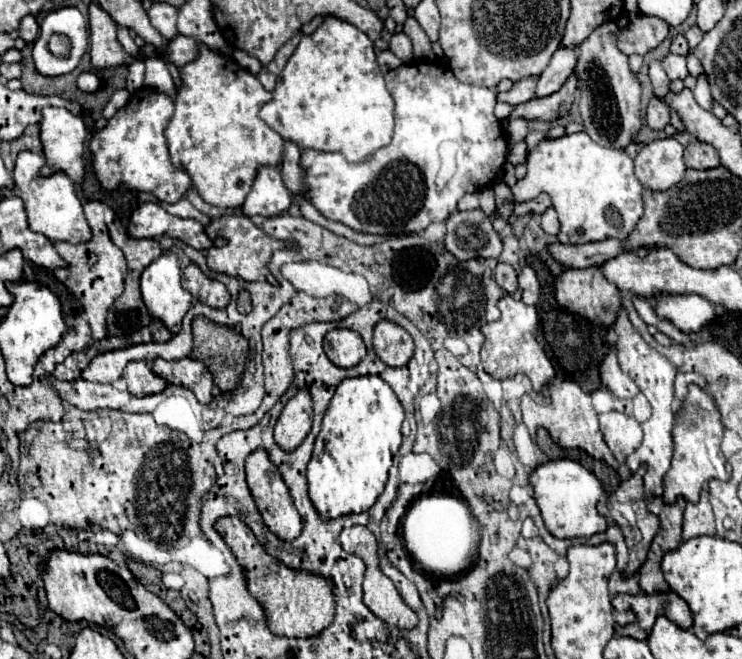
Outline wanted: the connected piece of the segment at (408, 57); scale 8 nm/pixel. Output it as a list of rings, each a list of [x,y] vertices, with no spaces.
[[[405,33],[392,34],[389,40],[389,48],[402,61],[406,61],[406,63],[412,61],[412,42]]]

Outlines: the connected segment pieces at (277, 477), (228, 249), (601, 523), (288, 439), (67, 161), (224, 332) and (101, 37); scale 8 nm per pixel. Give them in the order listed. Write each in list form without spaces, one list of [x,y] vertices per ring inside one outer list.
[[[256,449],[246,459],[246,481],[250,485],[250,491],[254,495],[254,501],[264,517],[264,523],[272,533],[276,533],[284,541],[294,541],[302,533],[302,517],[298,517],[298,511],[294,509],[294,499],[290,497],[290,491],[286,489],[286,483],[282,481],[282,475],[278,473],[278,467],[270,461],[268,453],[264,449]]]
[[[222,215],[220,219],[214,219],[206,231],[214,241],[214,245],[210,249],[206,249],[208,267],[216,273],[224,273],[224,275],[238,277],[244,281],[270,281],[276,285],[276,279],[270,275],[266,265],[274,251],[294,247],[290,241],[280,241],[280,239],[268,237],[246,215]]]
[[[570,459],[548,461],[532,471],[530,485],[534,487],[534,499],[540,507],[544,525],[554,537],[592,537],[608,529],[606,519],[598,513],[598,503],[604,497],[602,483],[580,463]]]
[[[302,387],[282,409],[274,429],[274,439],[284,451],[292,451],[310,433],[310,427],[312,427],[312,401],[308,389]]]
[[[46,107],[42,109],[42,121],[40,121],[40,137],[42,137],[42,147],[44,147],[44,157],[46,165],[50,167],[52,173],[64,171],[76,185],[82,183],[85,176],[84,170],[84,147],[88,136],[88,130],[83,118],[80,115],[73,115],[68,109],[60,107]]]
[[[196,317],[192,323],[192,335],[194,335],[194,347],[192,347],[192,359],[202,361],[208,371],[214,377],[214,383],[220,387],[220,391],[232,391],[246,367],[248,359],[248,341],[236,333],[234,329],[216,325],[204,317]]]
[[[96,3],[88,7],[90,17],[90,59],[96,69],[130,65],[134,59],[124,53],[122,45],[116,39],[116,23],[110,15]]]

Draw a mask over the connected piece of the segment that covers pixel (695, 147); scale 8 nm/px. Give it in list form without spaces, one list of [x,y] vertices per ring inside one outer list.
[[[694,141],[684,149],[684,163],[690,169],[714,169],[720,167],[720,159],[718,153],[712,145],[702,143],[702,141]]]

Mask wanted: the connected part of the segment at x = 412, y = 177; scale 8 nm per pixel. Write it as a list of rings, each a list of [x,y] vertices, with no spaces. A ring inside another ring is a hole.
[[[410,63],[386,73],[386,87],[396,103],[396,127],[392,143],[378,149],[372,159],[350,163],[344,155],[332,151],[302,151],[302,167],[306,169],[304,183],[308,185],[310,203],[330,221],[340,221],[354,231],[372,235],[408,235],[420,233],[434,221],[446,221],[460,197],[488,187],[502,165],[506,163],[508,143],[504,129],[494,115],[498,101],[496,89],[462,83],[448,67],[432,63]]]

